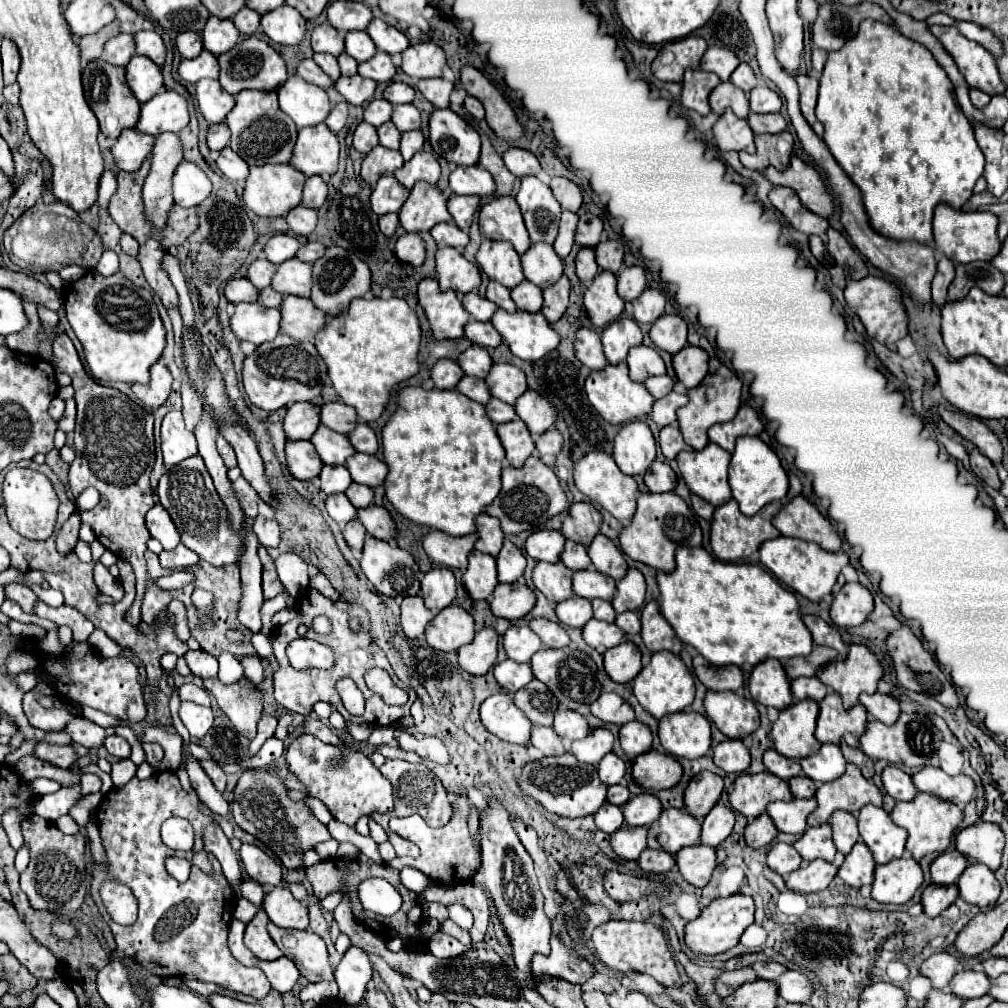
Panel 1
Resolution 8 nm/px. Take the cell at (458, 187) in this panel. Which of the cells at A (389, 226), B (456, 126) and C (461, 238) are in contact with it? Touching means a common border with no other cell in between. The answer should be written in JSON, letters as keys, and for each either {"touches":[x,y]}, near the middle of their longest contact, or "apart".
{"A":"apart","B":{"touches":[466,165]},"C":"apart"}

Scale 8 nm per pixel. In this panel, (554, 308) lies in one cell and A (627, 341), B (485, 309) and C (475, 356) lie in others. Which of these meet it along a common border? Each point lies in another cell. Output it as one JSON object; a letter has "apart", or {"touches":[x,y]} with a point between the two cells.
{"A":"apart","B":"apart","C":"apart"}

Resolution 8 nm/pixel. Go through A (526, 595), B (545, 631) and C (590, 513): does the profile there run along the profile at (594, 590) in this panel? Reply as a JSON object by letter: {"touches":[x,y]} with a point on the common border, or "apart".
{"A":"apart","B":"apart","C":"apart"}

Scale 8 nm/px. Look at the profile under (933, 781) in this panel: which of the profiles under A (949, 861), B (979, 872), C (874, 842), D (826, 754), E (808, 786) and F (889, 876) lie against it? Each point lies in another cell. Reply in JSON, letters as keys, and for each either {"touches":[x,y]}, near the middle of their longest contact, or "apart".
{"A":"apart","B":"apart","C":"apart","D":"apart","E":"apart","F":"apart"}

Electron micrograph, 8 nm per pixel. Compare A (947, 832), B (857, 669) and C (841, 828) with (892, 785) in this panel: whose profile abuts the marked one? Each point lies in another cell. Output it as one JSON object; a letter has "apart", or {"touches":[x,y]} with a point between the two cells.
{"A":{"touches":[908,800]},"B":"apart","C":"apart"}

